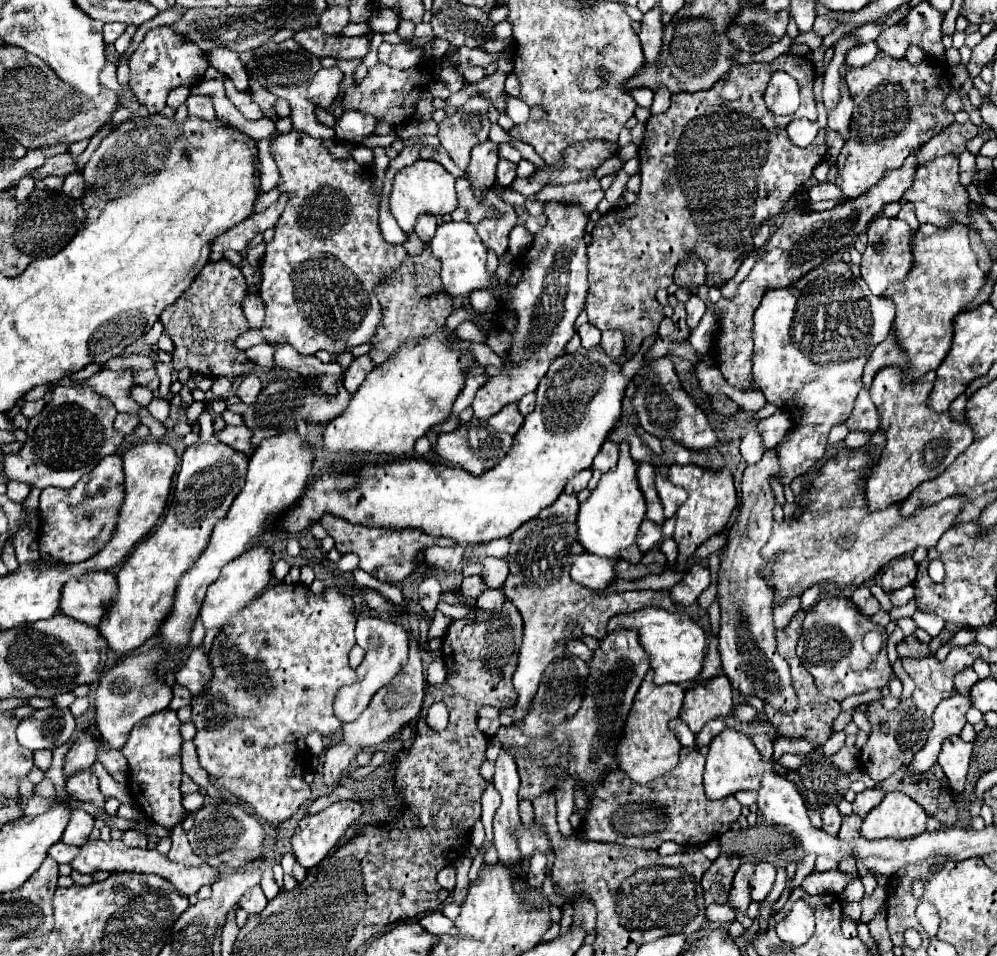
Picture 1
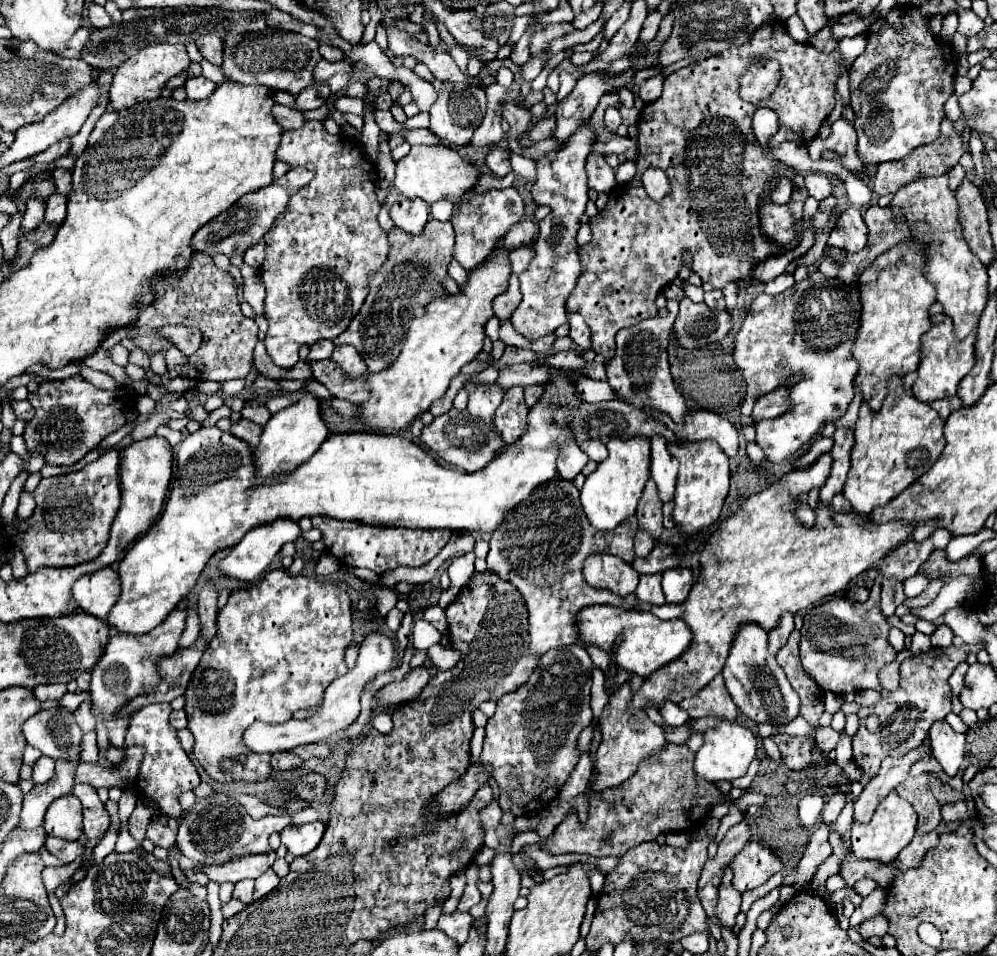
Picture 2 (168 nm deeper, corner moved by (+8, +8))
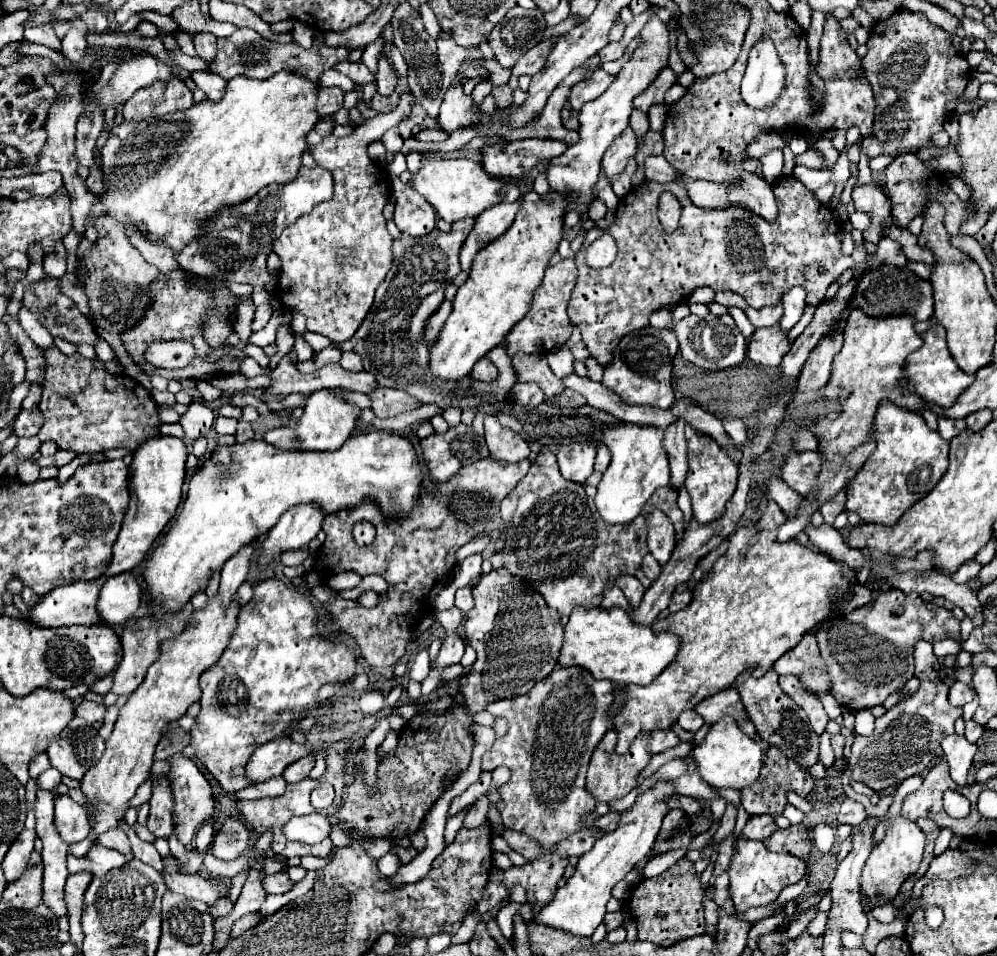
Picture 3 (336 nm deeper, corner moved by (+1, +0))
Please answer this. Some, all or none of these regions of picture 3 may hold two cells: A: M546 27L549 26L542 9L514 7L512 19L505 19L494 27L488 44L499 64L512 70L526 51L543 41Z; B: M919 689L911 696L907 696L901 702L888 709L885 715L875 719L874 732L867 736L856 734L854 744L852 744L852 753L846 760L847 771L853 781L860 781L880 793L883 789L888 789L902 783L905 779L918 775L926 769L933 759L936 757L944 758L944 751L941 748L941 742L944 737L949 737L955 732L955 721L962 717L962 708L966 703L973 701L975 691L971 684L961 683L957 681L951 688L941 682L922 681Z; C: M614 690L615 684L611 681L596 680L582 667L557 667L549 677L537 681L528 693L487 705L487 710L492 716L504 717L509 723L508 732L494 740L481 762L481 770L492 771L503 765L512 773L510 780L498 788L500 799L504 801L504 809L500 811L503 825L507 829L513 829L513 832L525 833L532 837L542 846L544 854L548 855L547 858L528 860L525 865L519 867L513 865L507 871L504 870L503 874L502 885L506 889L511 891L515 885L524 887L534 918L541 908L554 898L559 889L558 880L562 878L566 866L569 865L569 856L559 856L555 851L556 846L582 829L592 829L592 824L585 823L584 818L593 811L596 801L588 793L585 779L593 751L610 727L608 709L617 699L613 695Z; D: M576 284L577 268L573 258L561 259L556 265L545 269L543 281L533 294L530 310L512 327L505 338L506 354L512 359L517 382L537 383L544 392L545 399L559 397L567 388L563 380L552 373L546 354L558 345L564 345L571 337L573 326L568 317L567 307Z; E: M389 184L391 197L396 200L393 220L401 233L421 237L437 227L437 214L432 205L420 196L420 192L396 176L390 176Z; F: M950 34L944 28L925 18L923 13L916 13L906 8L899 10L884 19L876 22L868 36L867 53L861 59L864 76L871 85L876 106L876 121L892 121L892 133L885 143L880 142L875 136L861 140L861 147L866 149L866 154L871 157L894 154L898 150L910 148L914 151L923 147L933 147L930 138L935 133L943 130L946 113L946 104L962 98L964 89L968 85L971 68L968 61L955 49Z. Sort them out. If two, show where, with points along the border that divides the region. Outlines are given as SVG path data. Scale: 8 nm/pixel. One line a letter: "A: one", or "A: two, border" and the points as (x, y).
A: one
B: two, border (949, 688), (947, 699), (954, 706), (961, 708)
C: one
D: two, border (545, 355), (516, 352), (510, 357)
E: one
F: one

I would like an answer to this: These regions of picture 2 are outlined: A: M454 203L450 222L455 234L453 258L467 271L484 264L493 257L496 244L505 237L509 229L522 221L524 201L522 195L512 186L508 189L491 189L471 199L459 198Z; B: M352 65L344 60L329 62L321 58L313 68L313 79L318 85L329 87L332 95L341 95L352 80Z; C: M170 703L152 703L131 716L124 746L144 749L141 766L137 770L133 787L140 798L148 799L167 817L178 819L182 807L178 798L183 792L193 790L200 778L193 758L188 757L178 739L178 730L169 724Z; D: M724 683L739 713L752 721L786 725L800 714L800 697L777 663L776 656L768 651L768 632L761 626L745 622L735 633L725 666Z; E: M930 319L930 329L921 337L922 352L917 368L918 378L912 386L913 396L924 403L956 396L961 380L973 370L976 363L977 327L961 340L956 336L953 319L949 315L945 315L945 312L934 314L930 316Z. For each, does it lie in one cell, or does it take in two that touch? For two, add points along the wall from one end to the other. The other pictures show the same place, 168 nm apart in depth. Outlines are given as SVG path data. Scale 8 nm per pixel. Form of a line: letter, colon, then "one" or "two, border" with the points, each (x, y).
A: one
B: one
C: one
D: one
E: one

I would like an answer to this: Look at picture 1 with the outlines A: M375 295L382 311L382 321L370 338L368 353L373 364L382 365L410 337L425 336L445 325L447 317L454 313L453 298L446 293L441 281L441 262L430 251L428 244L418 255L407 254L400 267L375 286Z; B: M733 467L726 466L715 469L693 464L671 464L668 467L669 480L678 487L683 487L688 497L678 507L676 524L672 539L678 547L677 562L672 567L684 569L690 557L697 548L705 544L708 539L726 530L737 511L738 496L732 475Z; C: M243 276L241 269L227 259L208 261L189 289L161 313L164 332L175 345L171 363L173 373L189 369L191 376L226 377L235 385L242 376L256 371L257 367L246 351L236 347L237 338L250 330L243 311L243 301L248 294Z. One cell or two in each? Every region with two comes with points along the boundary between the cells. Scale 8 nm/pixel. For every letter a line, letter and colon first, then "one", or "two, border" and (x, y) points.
A: one
B: one
C: one

